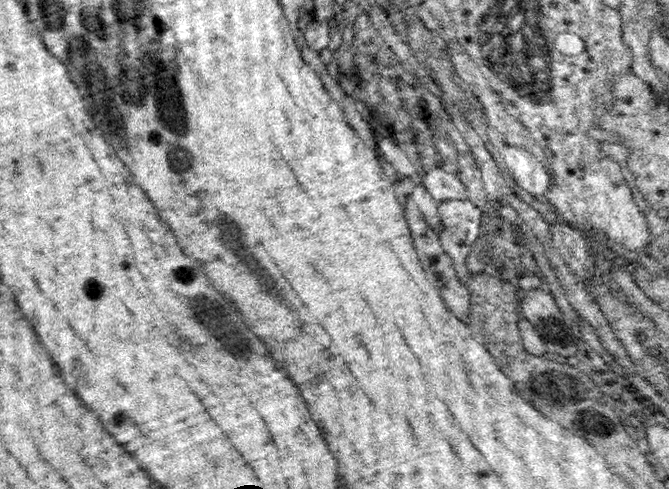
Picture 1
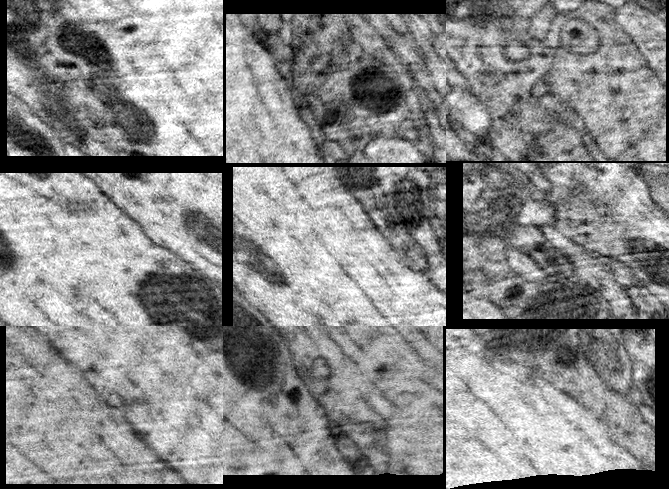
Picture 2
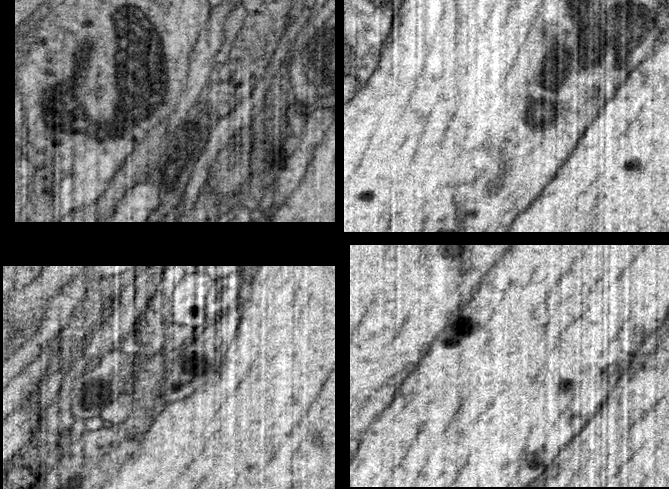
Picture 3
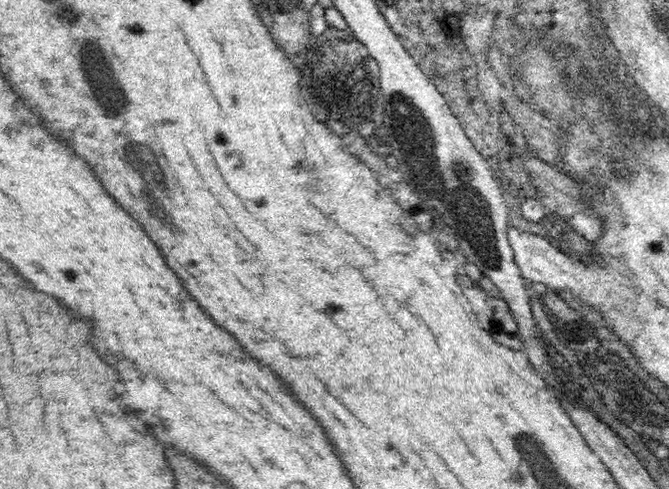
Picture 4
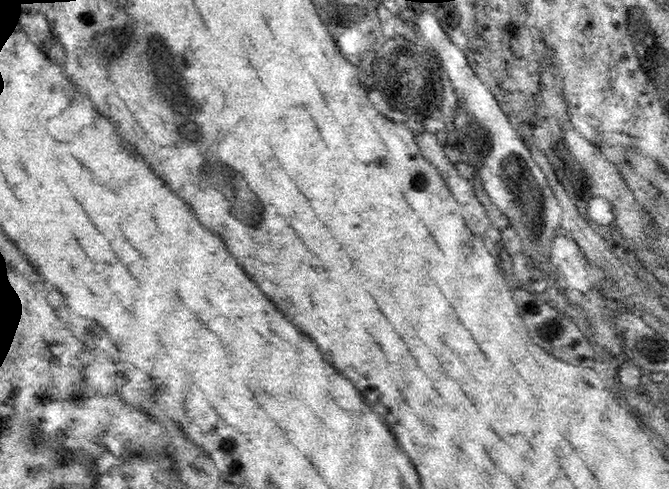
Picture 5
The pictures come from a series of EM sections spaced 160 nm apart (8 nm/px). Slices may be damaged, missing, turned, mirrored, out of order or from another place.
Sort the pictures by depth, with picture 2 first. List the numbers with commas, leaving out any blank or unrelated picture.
2, 1, 3, 5, 4

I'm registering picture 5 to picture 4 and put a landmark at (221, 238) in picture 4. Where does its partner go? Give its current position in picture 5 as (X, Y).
(301, 243)

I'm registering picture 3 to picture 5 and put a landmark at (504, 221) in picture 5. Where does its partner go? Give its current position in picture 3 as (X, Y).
(244, 211)

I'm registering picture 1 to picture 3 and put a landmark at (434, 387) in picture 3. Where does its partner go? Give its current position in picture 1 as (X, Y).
(227, 346)

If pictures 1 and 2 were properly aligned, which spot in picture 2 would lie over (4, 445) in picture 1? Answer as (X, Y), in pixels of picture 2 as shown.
(35, 442)

